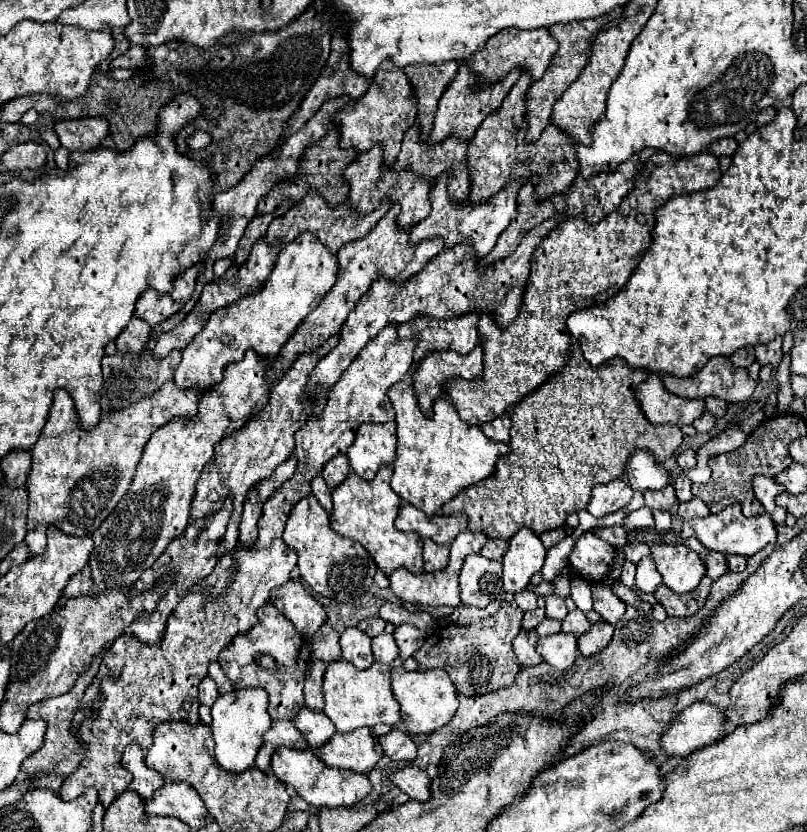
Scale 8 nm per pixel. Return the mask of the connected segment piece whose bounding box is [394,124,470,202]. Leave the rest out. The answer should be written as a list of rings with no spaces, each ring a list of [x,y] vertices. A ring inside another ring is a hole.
[[[414,124],[410,130],[406,130],[404,140],[402,140],[402,150],[394,162],[394,170],[408,168],[416,174],[424,174],[426,178],[434,180],[440,172],[450,172],[450,182],[448,182],[448,194],[452,200],[466,200],[470,196],[470,176],[466,176],[466,144],[462,140],[444,140],[442,144],[430,148],[430,144],[420,140],[418,124]]]

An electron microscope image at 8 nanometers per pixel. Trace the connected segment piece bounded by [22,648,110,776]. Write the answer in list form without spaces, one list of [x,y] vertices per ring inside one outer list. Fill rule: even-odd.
[[[102,648],[98,658],[94,658],[94,664],[76,680],[76,684],[70,692],[66,692],[62,696],[56,696],[56,698],[50,698],[50,700],[40,700],[38,704],[28,708],[28,718],[42,718],[42,720],[48,722],[48,732],[44,736],[44,746],[24,760],[22,772],[26,776],[34,776],[34,774],[40,774],[40,772],[48,774],[52,770],[56,774],[72,774],[76,770],[76,766],[80,764],[82,746],[78,744],[78,740],[74,740],[74,732],[70,732],[70,724],[72,724],[72,718],[74,718],[74,708],[78,708],[78,700],[82,700],[82,692],[86,692],[90,680],[96,678],[98,668],[102,664],[102,656],[106,656],[106,650],[110,650],[110,648]]]

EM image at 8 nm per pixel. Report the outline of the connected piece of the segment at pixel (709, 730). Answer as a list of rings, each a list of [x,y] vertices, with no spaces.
[[[694,702],[684,708],[660,736],[660,746],[668,756],[686,758],[690,752],[708,746],[726,734],[724,716],[708,702]]]

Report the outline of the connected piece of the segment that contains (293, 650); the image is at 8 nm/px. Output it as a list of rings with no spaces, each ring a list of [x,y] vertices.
[[[272,604],[258,610],[258,624],[248,632],[238,634],[218,656],[218,662],[232,682],[234,688],[262,686],[268,692],[268,712],[272,720],[294,720],[298,710],[304,706],[304,678],[310,662],[310,648],[304,646],[302,636],[294,624],[278,612]]]

